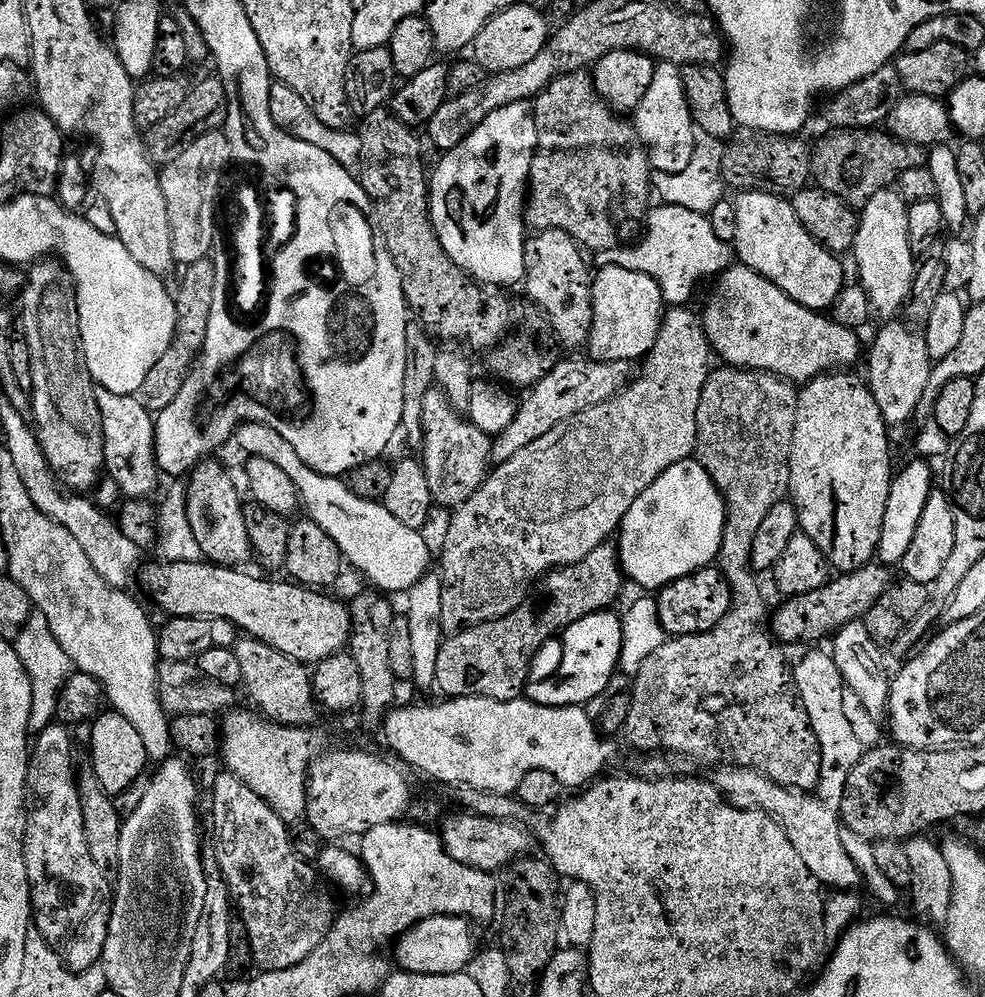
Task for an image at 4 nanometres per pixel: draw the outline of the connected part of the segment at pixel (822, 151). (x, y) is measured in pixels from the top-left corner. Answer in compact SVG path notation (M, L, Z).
M832 128L817 144L813 143L811 149L815 183L857 210L863 210L866 202L883 188L893 187L908 170L923 168L926 164L925 149L904 144L884 130Z

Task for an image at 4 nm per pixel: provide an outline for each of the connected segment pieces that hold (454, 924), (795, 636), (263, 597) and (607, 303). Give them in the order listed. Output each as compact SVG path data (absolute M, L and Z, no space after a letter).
M435 916L418 922L395 941L395 967L399 971L413 972L419 976L458 974L465 971L478 951L476 932L471 927L475 928L462 916Z
M873 562L862 566L853 572L846 572L829 579L828 583L823 584L818 590L810 590L810 594L801 596L789 596L783 601L784 605L780 609L773 611L770 616L770 631L781 645L788 644L808 644L804 646L816 646L819 640L827 641L836 635L842 626L846 626L855 620L863 620L864 616L878 602L880 595L894 583L894 576L891 576L889 569L879 562Z
M164 560L159 562L160 564L148 564L145 563L138 572L138 584L145 588L146 591L152 595L152 600L161 608L162 611L168 612L169 617L181 616L182 618L202 618L203 616L209 616L210 618L226 618L226 622L230 622L241 633L252 636L255 640L261 640L266 642L266 646L274 646L274 650L278 650L282 654L286 654L290 658L294 658L305 666L319 665L320 661L330 658L331 656L337 656L339 652L345 651L349 647L352 638L352 614L347 603L344 604L340 600L335 600L334 597L328 596L332 594L325 594L320 590L313 590L304 587L303 584L295 582L287 582L283 584L280 580L263 580L260 576L251 576L250 573L244 572L248 570L241 570L236 566L225 566L223 564L214 564L211 562L196 561L168 561Z
M622 266L600 268L592 282L592 305L594 318L586 345L587 355L591 359L636 362L648 355L666 311L664 295L654 278Z

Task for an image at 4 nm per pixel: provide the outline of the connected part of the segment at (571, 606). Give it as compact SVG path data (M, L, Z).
M611 543L598 546L594 554L586 554L582 562L549 572L535 585L534 591L523 604L519 604L510 614L497 620L487 620L473 628L449 635L443 641L438 654L438 666L435 687L444 691L448 698L458 696L481 696L498 702L510 702L525 695L529 683L528 671L532 668L532 659L543 644L559 637L574 622L586 618L595 612L602 612L613 607L612 603L620 596L626 585L626 577L620 567L620 553Z

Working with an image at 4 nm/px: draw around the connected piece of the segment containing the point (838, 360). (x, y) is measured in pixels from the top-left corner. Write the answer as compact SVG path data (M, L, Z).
M739 262L733 263L731 268L721 272L712 293L708 296L708 305L702 311L704 333L708 335L708 342L717 357L720 356L725 365L733 368L753 368L759 372L772 372L784 380L790 380L797 386L803 386L815 376L822 376L825 372L844 370L860 356L860 335L854 328L842 326L831 315L810 311L806 306L794 302L774 282L770 282L753 268Z

